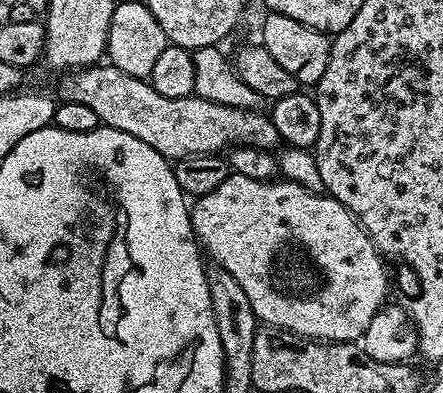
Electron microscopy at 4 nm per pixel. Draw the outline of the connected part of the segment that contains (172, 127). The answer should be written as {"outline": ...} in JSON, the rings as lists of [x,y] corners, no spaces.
{"outline":[[[99,62],[77,70],[70,70],[58,84],[58,92],[65,102],[80,102],[96,113],[105,127],[124,130],[132,138],[140,138],[152,150],[173,162],[188,154],[205,152],[225,153],[235,146],[265,148],[279,147],[278,131],[269,115],[252,109],[238,109],[206,101],[192,95],[188,98],[164,98],[146,80],[114,67],[109,62]]]}

